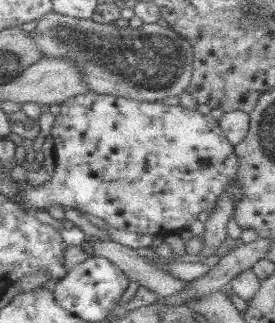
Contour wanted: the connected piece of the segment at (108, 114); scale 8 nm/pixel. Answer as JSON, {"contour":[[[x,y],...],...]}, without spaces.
{"contour":[[[90,91],[69,98],[55,116],[51,134],[57,165],[54,176],[40,186],[22,182],[18,204],[38,209],[53,204],[70,206],[101,218],[110,227],[141,234],[167,235],[198,222],[198,214],[212,214],[219,196],[237,182],[239,158],[225,136],[220,120],[176,101],[148,102]]]}

